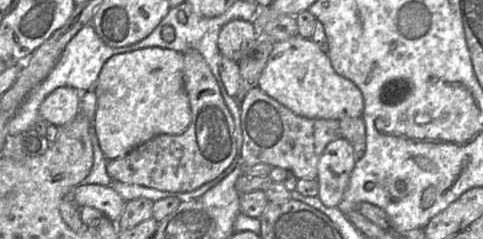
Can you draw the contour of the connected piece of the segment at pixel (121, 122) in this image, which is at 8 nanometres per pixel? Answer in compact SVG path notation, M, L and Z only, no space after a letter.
M147 47L117 54L106 61L93 87L96 96L93 130L107 161L123 157L157 135L179 135L187 129L191 112L183 73L183 54L161 47Z

